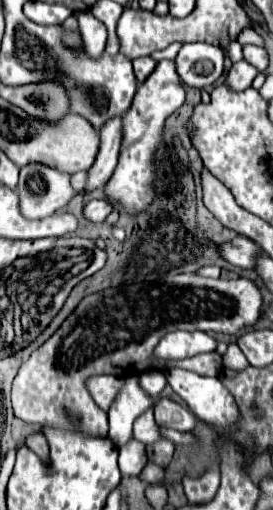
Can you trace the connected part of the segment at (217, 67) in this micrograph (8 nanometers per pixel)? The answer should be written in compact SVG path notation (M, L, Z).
M185 44L175 58L177 72L187 86L205 88L223 74L225 54L211 44Z

